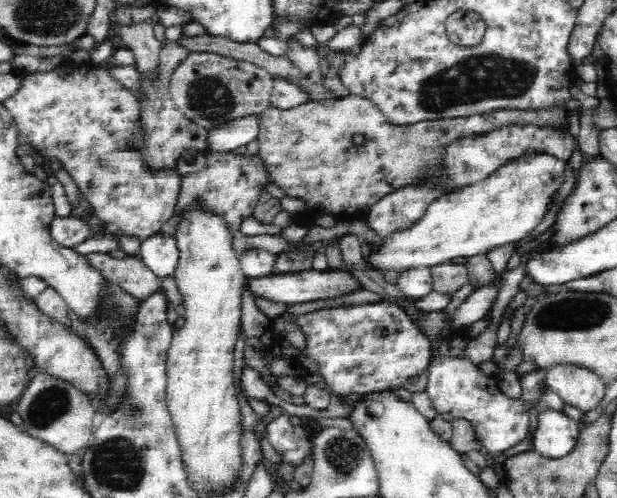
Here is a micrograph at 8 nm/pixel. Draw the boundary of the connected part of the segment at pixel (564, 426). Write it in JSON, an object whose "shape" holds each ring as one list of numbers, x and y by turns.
{"shape":[[543,408,538,414,538,427,533,434,533,448,550,460,565,458,577,443,581,424,564,413]]}

